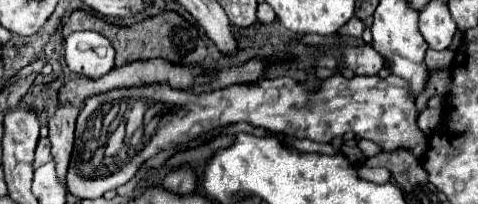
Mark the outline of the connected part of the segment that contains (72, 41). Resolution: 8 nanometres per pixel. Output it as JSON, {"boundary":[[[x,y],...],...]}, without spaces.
{"boundary":[[[76,31],[66,37],[64,57],[76,75],[100,79],[114,69],[114,47],[96,31]]]}

